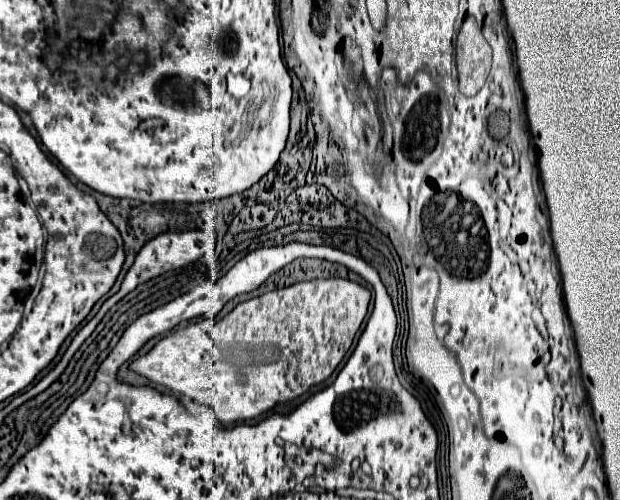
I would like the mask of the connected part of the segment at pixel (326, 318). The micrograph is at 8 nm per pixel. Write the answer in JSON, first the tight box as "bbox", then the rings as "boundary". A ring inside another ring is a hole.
{"bbox":[130,277,370,425],"boundary":[[[340,277],[294,283],[238,303],[222,319],[200,319],[162,337],[146,355],[130,363],[130,371],[166,387],[174,395],[184,395],[200,405],[208,405],[222,425],[244,423],[264,415],[276,405],[298,399],[314,385],[326,381],[348,353],[368,313],[370,297],[366,287]]]}

